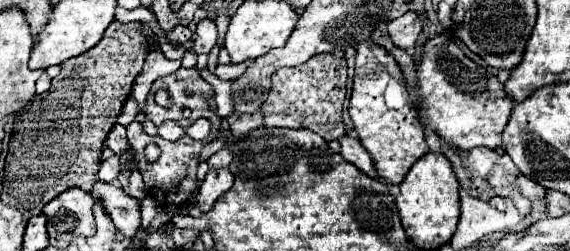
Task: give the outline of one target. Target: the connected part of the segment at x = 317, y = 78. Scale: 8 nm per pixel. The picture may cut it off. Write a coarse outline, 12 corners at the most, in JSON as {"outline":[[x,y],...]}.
{"outline":[[343,51],[279,69],[265,127],[347,133]]}

